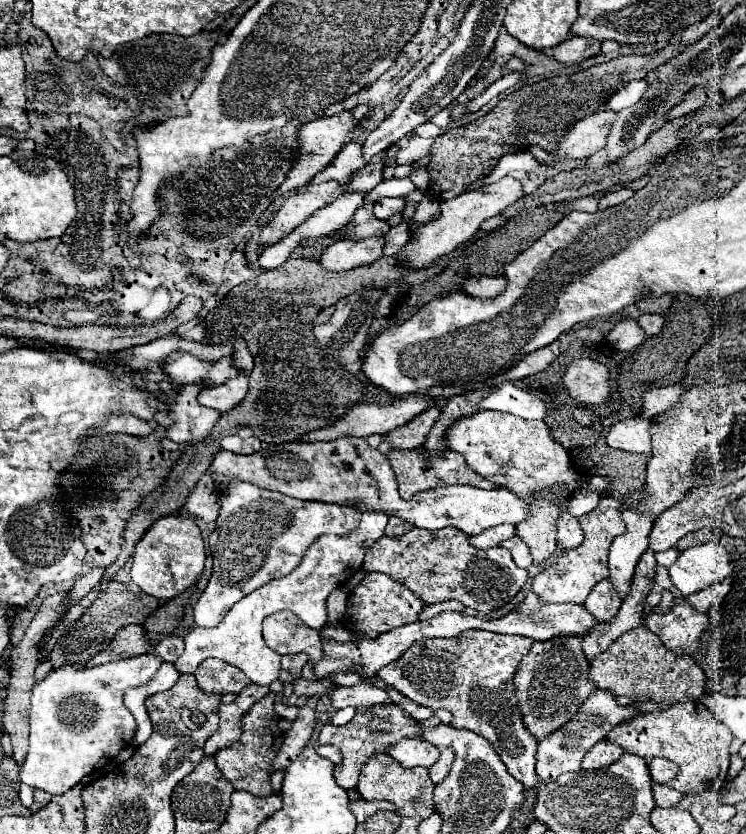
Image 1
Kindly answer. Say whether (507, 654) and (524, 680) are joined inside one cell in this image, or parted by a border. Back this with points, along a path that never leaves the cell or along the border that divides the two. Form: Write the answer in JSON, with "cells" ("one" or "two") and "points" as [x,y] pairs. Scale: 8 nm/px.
{"cells":"two","points":[[534,642],[529,653],[522,659],[521,665],[517,668],[513,682],[519,710],[521,710],[525,726],[538,741]]}

